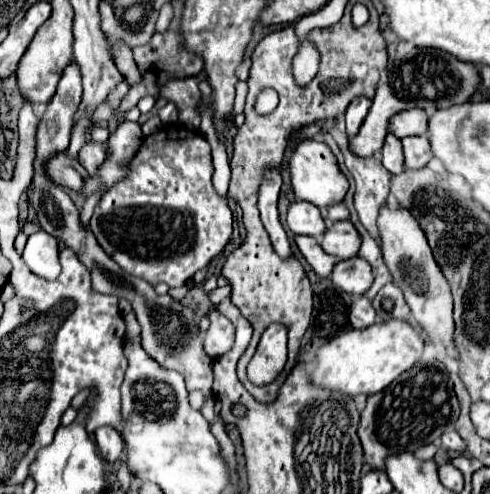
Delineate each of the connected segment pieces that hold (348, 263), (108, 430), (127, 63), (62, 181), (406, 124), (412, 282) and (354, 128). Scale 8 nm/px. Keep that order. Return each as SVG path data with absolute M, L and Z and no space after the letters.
M348 258L348 260L342 260L334 266L330 280L336 288L340 288L348 294L362 296L372 286L374 272L372 272L372 266L366 260Z
M102 426L102 428L96 430L96 444L98 444L100 454L108 462L114 462L114 460L118 460L122 456L124 444L122 444L120 434L112 426Z
M114 42L112 50L114 50L114 62L116 62L118 70L122 72L122 76L126 78L126 82L128 84L140 82L140 72L132 58L132 48L128 48L124 42Z
M54 154L48 162L46 162L46 174L60 186L72 188L76 192L80 192L82 188L82 180L86 178L86 170L78 164L78 160L72 160L70 156L62 154Z
M414 108L414 110L404 110L398 112L390 120L390 134L396 138L406 138L406 136L422 136L428 130L428 116L424 110Z
M384 206L378 218L378 230L382 238L382 256L384 262L394 276L394 282L402 288L406 304L412 310L414 322L422 326L422 332L430 342L440 342L444 346L444 352L448 358L458 360L458 350L454 346L454 320L452 320L452 296L450 286L440 272L438 264L434 262L432 250L426 242L424 232L420 230L418 222L408 210L396 208L396 206Z
M358 96L350 102L350 106L346 110L346 132L348 132L348 136L354 136L358 132L362 120L366 118L366 114L370 110L370 104L372 104L372 100L366 96Z

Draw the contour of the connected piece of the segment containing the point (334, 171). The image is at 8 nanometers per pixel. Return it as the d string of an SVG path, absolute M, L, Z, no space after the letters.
M302 140L294 152L292 158L288 160L288 172L290 172L290 180L292 180L292 188L294 188L294 196L298 200L306 200L312 202L318 208L324 206L334 206L338 202L342 202L346 190L348 190L348 182L342 176L342 172L338 170L336 158L330 152L330 148L324 142L316 142L316 140Z

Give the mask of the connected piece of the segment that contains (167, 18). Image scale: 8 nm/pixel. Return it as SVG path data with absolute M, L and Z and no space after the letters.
M171 2L166 3L160 10L156 21L156 31L165 32L173 18L174 9Z

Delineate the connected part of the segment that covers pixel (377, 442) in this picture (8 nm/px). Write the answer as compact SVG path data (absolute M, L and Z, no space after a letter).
M418 362L386 390L368 396L360 416L358 436L364 448L364 462L372 470L384 470L386 458L400 452L414 452L426 444L440 442L446 430L452 430L460 414L460 402L442 362Z

